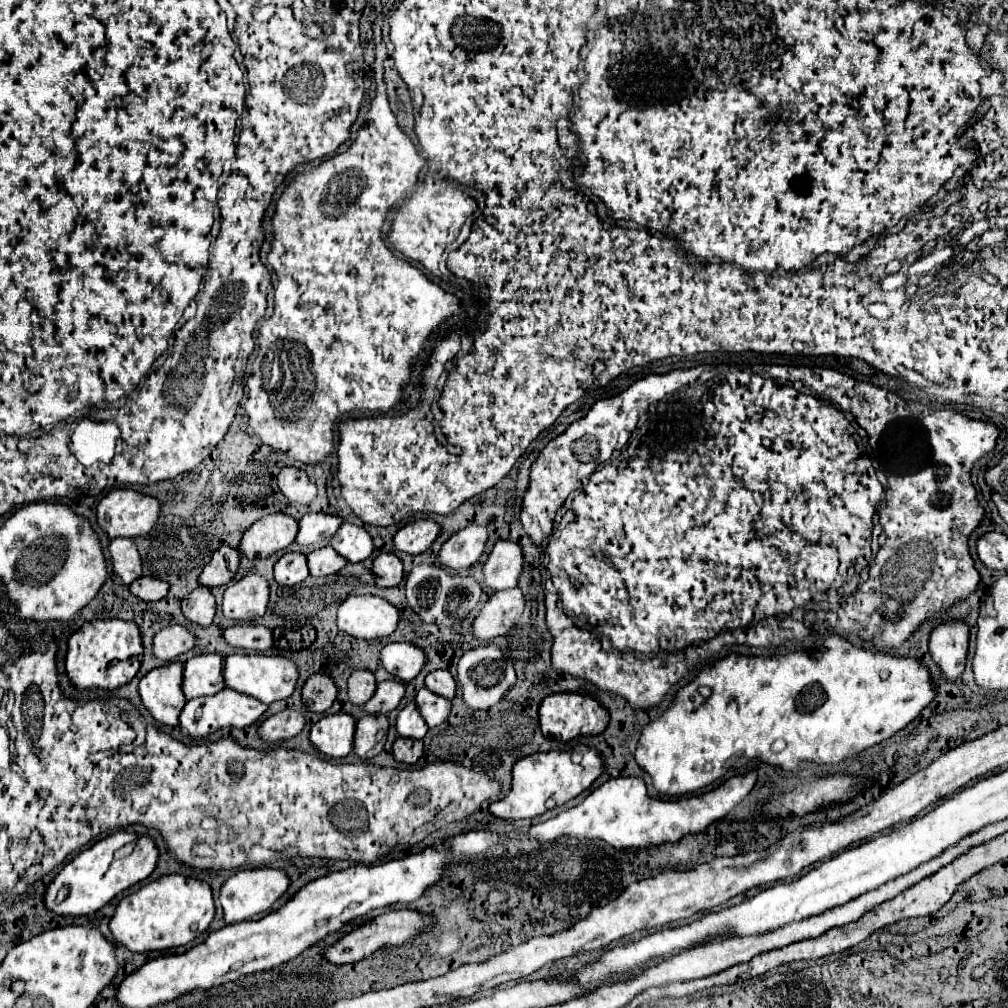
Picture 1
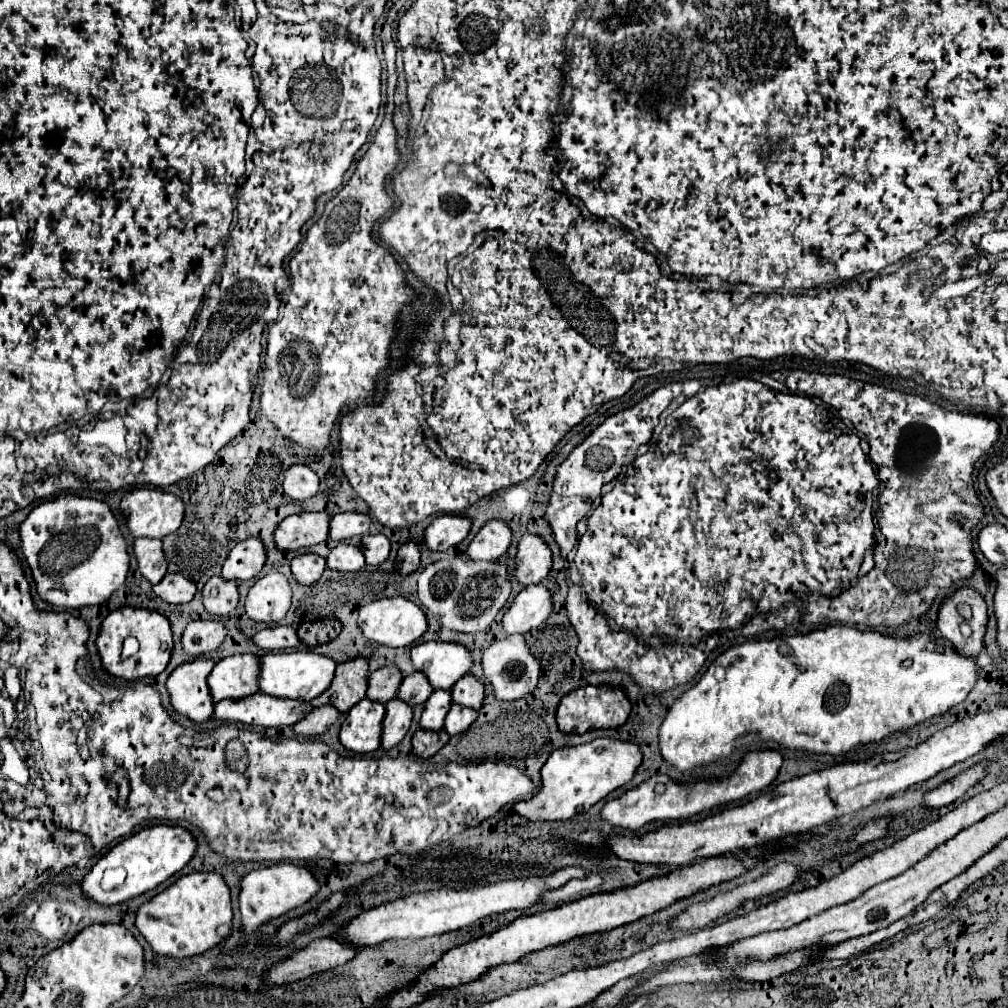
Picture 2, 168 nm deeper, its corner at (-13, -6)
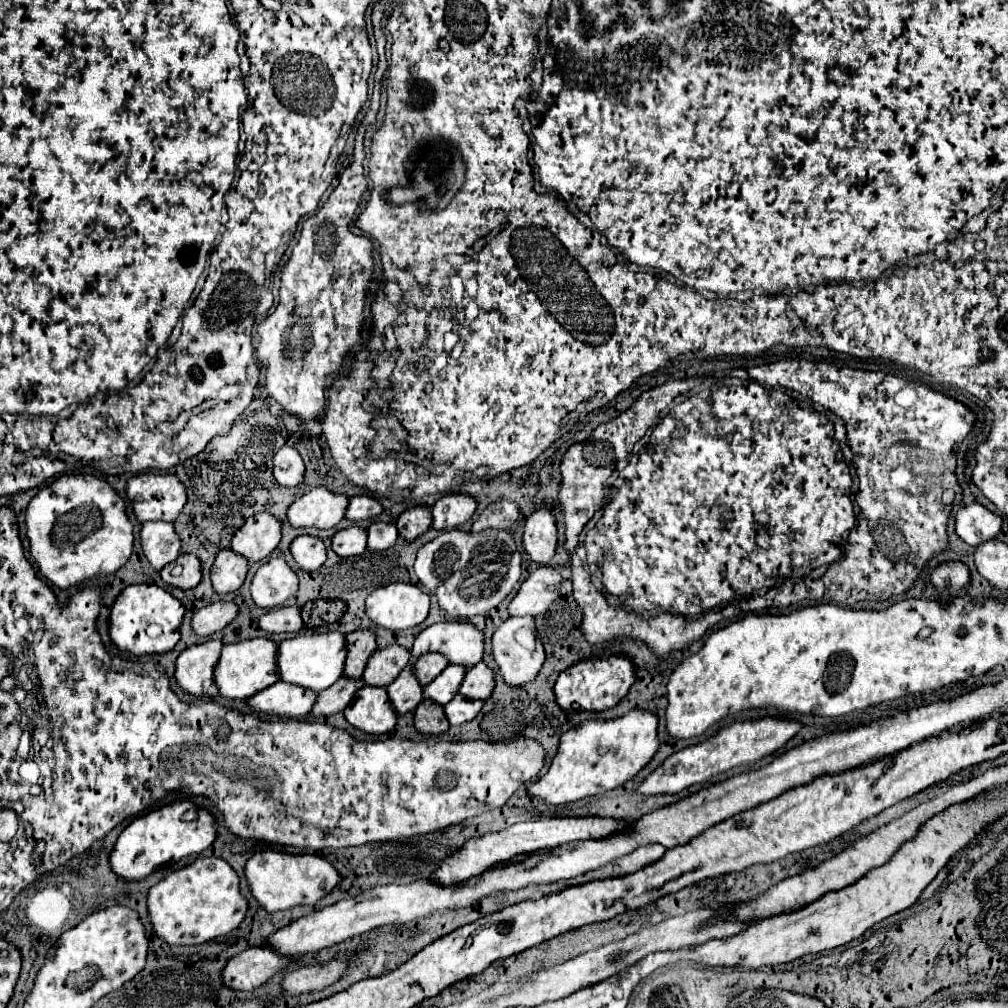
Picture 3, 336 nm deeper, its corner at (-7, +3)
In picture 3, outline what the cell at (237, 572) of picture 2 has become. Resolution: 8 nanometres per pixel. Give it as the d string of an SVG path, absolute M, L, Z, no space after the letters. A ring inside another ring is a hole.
M261 512L245 520L231 540L231 548L247 556L249 562L259 562L267 558L281 542L281 520L271 512Z

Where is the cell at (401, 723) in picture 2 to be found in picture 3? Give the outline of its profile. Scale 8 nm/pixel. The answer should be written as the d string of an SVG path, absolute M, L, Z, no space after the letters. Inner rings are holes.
M411 664L407 668L403 668L403 672L395 678L395 682L389 684L387 692L389 692L393 708L397 710L399 716L415 710L415 706L423 700L423 686L419 684Z

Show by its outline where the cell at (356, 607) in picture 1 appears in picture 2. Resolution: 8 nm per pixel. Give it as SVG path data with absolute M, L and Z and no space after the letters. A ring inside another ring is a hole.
M393 597L393 599L379 599L363 605L359 609L359 627L363 629L363 635L369 641L375 641L387 647L405 647L415 643L425 633L427 619L425 619L425 613L413 601L403 597Z

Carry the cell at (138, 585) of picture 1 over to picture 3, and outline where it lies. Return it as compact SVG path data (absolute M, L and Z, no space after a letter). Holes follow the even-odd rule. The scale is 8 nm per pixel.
M179 554L175 562L169 562L161 570L161 578L177 588L195 588L201 582L201 562L193 554Z

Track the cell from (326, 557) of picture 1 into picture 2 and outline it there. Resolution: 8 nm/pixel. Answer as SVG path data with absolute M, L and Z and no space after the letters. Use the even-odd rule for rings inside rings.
M339 543L327 557L327 567L333 571L359 571L365 565L365 557L359 547Z

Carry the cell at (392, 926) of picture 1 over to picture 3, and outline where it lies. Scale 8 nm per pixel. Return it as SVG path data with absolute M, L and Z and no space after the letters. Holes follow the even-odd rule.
M255 946L231 956L221 972L221 980L231 990L257 990L289 962L291 958L281 958L271 948Z

